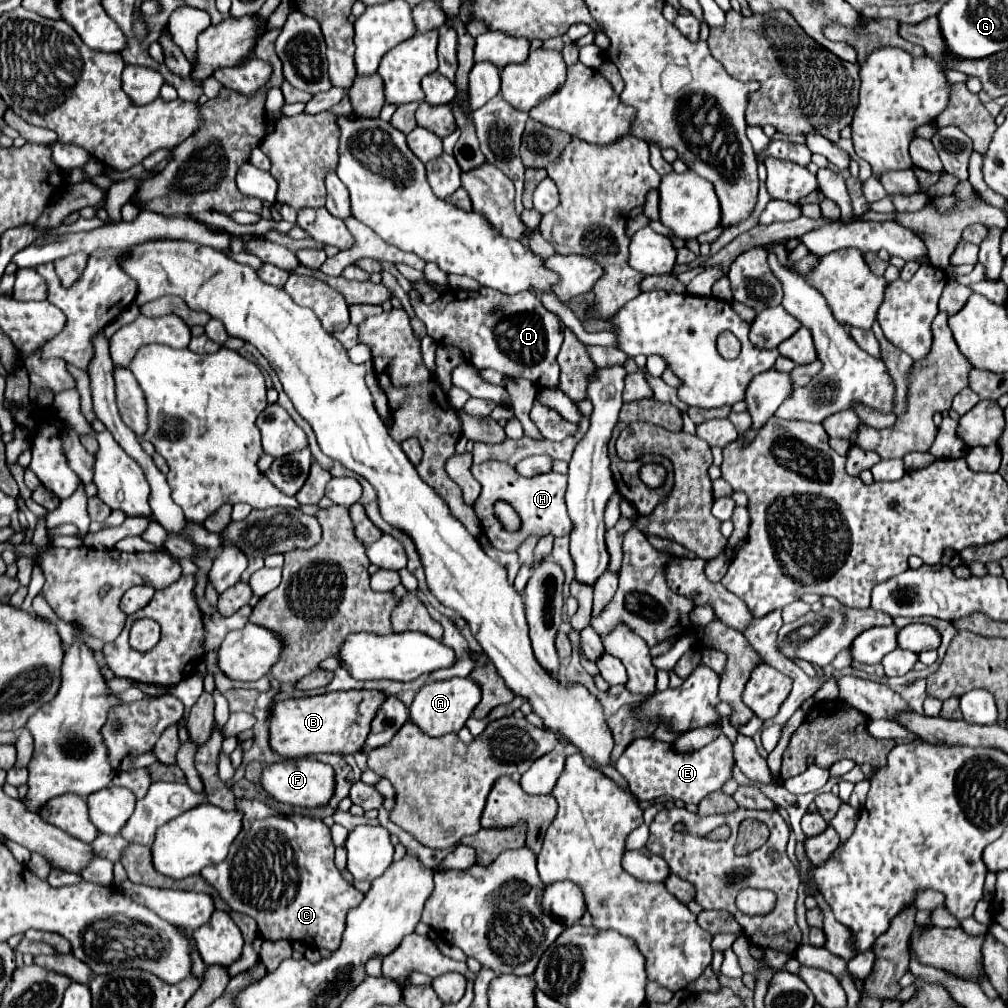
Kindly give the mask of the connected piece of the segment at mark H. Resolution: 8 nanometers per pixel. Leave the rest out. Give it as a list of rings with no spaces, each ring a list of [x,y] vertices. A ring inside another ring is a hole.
[[[493,459],[473,465],[471,471],[473,471],[475,479],[481,483],[481,495],[477,497],[473,509],[481,521],[481,531],[491,539],[495,549],[517,551],[519,545],[531,535],[563,537],[563,535],[571,533],[571,519],[567,517],[567,507],[563,505],[567,475],[545,473],[545,475],[537,475],[537,477],[529,479],[529,477],[521,477],[509,463],[493,461]],[[495,501],[507,501],[519,513],[521,529],[517,529],[515,533],[509,533],[503,529],[503,525],[499,525],[499,519],[495,517]]]

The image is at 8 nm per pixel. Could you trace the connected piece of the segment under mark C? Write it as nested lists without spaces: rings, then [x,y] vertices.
[[[237,799],[235,805],[243,813],[243,833],[231,843],[229,855],[223,859],[223,863],[207,865],[207,869],[203,869],[203,879],[219,891],[221,899],[229,903],[233,911],[253,917],[263,939],[295,939],[303,943],[311,943],[313,939],[313,947],[325,947],[329,951],[339,949],[341,935],[345,931],[345,915],[351,907],[359,905],[363,893],[347,883],[337,871],[333,863],[335,845],[331,841],[329,827],[321,819],[303,815],[279,815],[275,809],[261,801]]]

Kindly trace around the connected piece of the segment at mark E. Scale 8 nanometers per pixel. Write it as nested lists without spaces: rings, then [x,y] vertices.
[[[719,735],[713,743],[693,753],[675,753],[669,743],[635,739],[619,757],[615,769],[627,779],[629,789],[637,795],[639,801],[671,797],[683,803],[699,803],[703,797],[719,791],[721,785],[731,779],[733,765],[735,763],[731,755],[731,741],[725,735]]]

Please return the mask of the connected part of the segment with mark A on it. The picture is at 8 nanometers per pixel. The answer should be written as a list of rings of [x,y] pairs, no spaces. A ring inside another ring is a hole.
[[[455,677],[455,679],[445,679],[445,681],[431,681],[417,691],[417,695],[409,707],[409,713],[411,713],[411,721],[417,727],[421,727],[427,735],[439,737],[445,733],[457,733],[465,725],[465,721],[469,719],[471,711],[477,707],[479,701],[481,701],[481,689],[469,677],[467,679]]]

